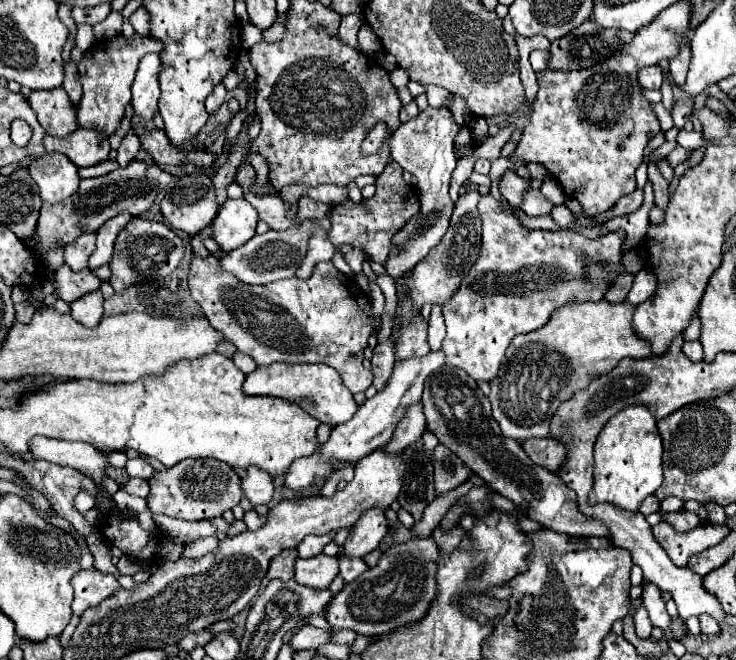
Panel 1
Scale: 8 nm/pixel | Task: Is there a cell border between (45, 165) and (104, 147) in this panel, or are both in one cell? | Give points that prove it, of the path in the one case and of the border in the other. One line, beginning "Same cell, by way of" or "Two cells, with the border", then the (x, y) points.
Two cells, with the border (45, 152), (56, 151), (66, 154), (67, 159), (70, 159), (79, 169)

